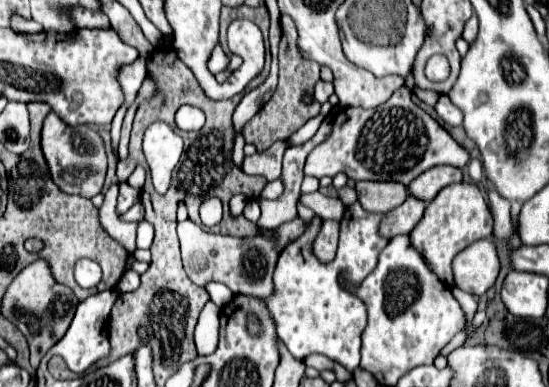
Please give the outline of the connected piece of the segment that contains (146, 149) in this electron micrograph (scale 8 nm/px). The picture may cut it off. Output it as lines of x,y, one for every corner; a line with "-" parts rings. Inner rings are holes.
153,123
151,127
147,127
143,135
143,153
147,157
157,193
161,195
167,193
181,151
183,151
183,140
167,123

